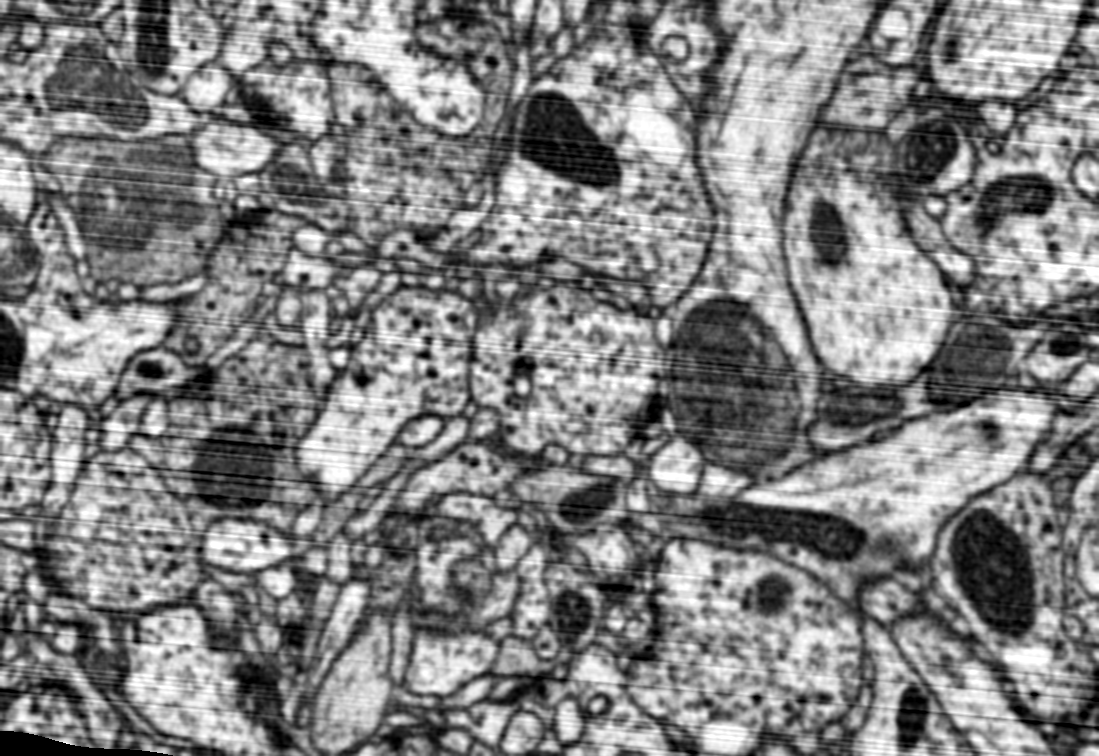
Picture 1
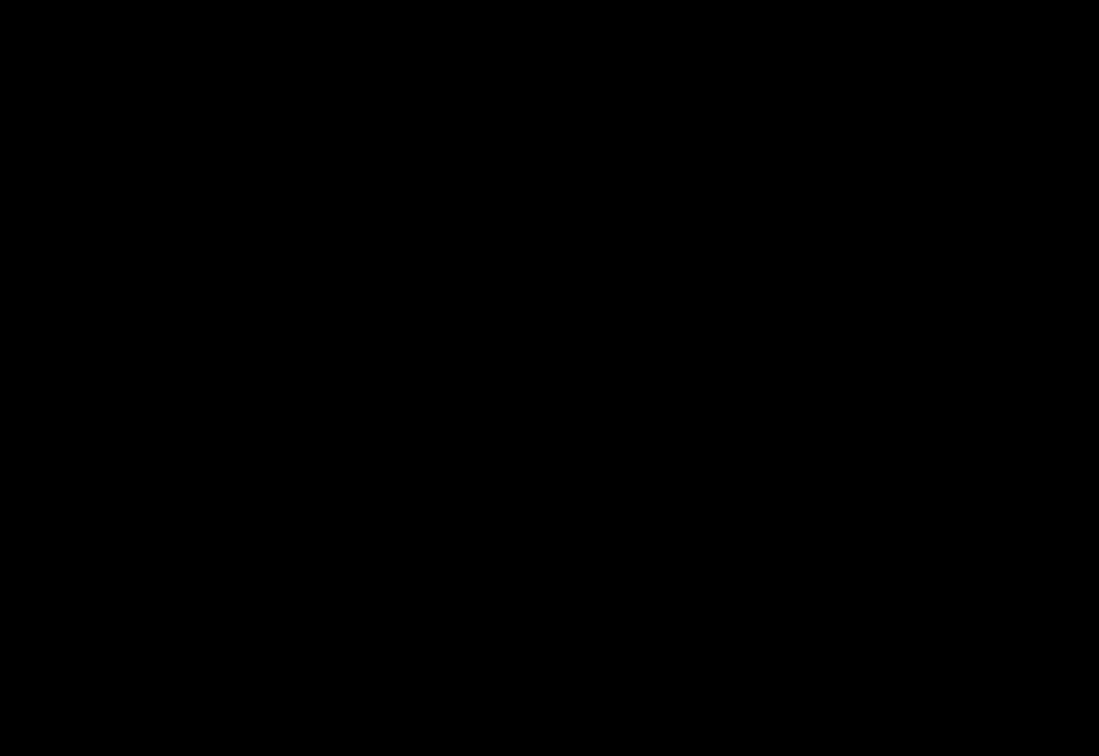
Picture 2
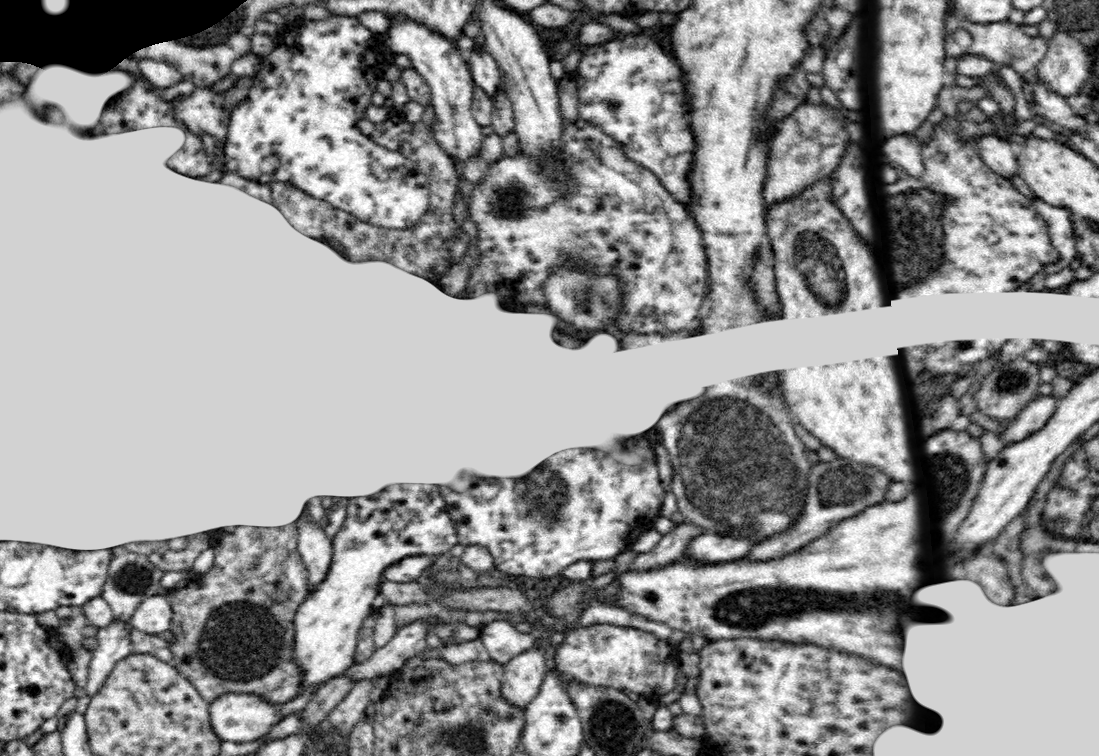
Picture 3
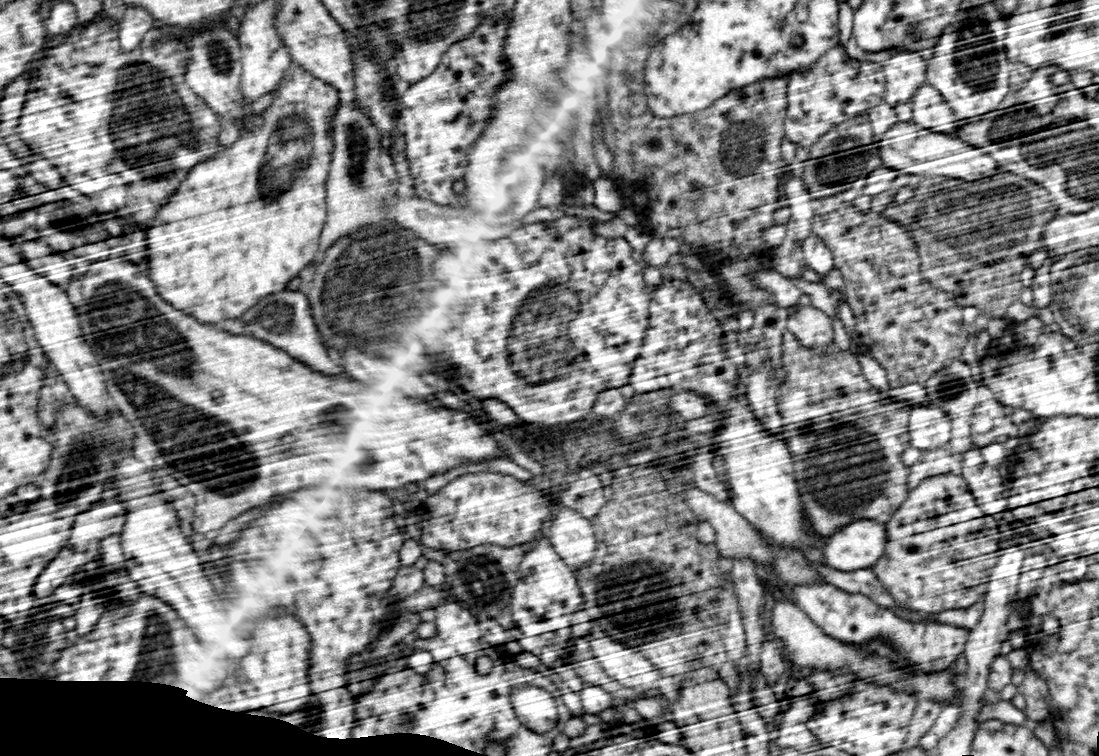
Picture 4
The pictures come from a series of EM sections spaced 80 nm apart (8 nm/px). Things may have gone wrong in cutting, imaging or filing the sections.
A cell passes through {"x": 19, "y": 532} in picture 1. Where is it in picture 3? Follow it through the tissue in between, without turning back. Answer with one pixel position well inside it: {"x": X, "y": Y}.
{"x": 49, "y": 752}

